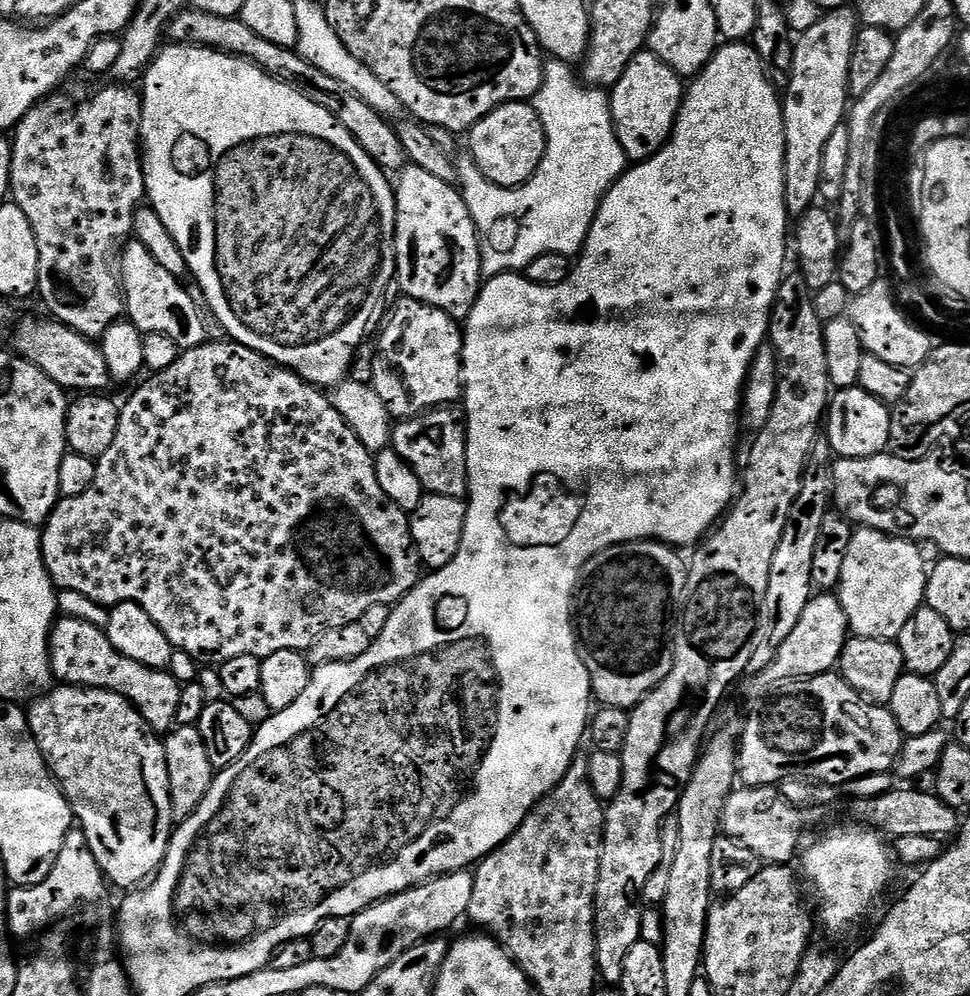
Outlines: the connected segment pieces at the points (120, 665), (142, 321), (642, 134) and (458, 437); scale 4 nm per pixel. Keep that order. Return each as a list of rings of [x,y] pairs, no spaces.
[[[57,619],[52,625],[50,655],[52,675],[61,685],[104,688],[108,692],[125,696],[140,711],[140,717],[145,720],[153,733],[167,734],[172,731],[176,724],[182,685],[172,677],[171,671],[142,666],[142,662],[134,662],[118,654],[118,650],[110,646],[110,638],[105,629],[81,620]]]
[[[135,242],[123,245],[120,253],[120,275],[126,305],[126,316],[133,326],[145,334],[166,334],[174,338],[180,349],[197,348],[209,339],[208,328],[192,301],[192,296],[180,285],[181,281],[170,270],[158,266],[146,250],[146,246]]]
[[[641,50],[626,66],[622,78],[610,90],[612,125],[616,128],[618,142],[629,161],[643,162],[660,151],[672,136],[676,115],[686,95],[682,78],[662,58]]]
[[[459,407],[434,408],[423,416],[404,418],[393,427],[390,447],[418,474],[425,493],[464,500],[468,494],[466,417]]]

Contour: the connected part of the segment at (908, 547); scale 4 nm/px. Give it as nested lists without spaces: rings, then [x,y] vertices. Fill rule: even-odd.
[[[860,526],[853,531],[838,585],[840,605],[848,619],[848,631],[852,636],[899,641],[906,622],[910,622],[910,618],[925,603],[924,591],[928,585],[929,569],[926,564],[924,568],[924,556],[920,548],[919,543],[873,528]]]

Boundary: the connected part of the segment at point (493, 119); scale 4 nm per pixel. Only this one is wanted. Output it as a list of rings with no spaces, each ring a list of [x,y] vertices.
[[[528,102],[503,104],[483,116],[467,133],[467,151],[478,170],[499,188],[525,184],[538,170],[546,150],[546,134],[535,107]]]

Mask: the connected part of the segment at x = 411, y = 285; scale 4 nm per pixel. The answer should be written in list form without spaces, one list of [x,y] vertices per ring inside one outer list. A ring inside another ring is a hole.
[[[405,167],[395,181],[396,193],[396,274],[395,283],[400,283],[403,295],[409,300],[434,306],[450,314],[458,322],[467,321],[476,299],[480,296],[480,234],[466,206],[463,195],[453,185],[434,178],[421,168]]]

